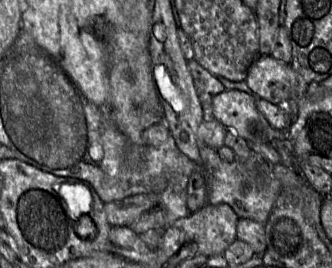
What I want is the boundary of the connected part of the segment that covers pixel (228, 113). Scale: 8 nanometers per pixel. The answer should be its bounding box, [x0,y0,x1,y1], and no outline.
[212,90,287,143]

